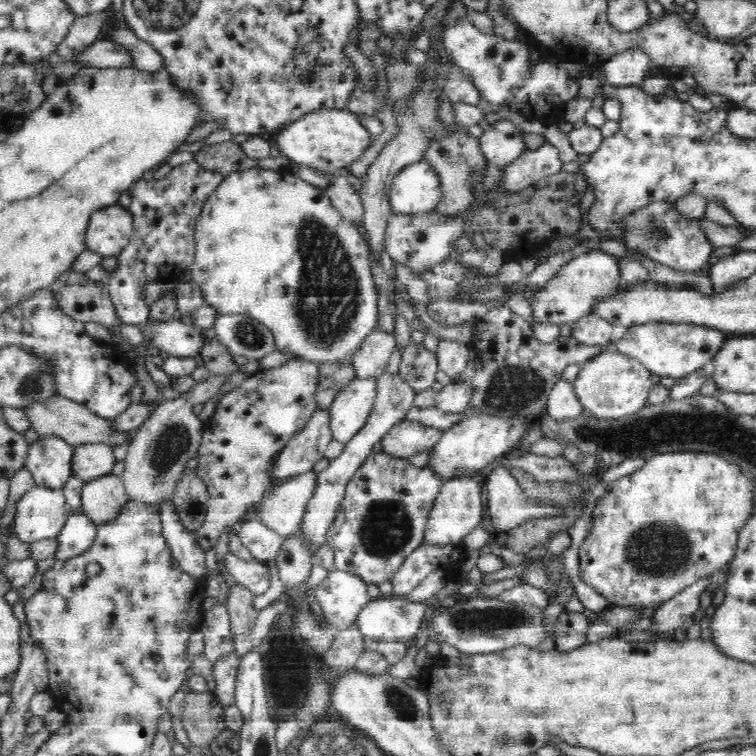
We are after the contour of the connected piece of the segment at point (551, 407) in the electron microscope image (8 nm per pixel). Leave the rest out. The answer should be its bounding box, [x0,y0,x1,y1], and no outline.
[546,379,585,420]

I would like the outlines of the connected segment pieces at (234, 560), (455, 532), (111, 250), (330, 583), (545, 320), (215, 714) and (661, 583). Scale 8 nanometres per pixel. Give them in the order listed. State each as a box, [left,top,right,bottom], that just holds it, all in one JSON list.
[[222,552,271,595],[424,481,482,548],[84,204,132,258],[314,569,372,631],[529,251,619,330],[181,693,226,747],[579,453,754,607]]

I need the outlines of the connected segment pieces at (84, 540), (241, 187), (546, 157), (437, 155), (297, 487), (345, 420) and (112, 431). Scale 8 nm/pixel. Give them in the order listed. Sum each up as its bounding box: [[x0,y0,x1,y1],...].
[[54,514,97,564],[190,168,378,364],[502,142,567,192],[425,133,485,221],[256,470,319,540],[328,377,377,443],[27,397,133,450]]

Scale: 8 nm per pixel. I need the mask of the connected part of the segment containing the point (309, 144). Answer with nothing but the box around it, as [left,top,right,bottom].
[275,109,371,174]

